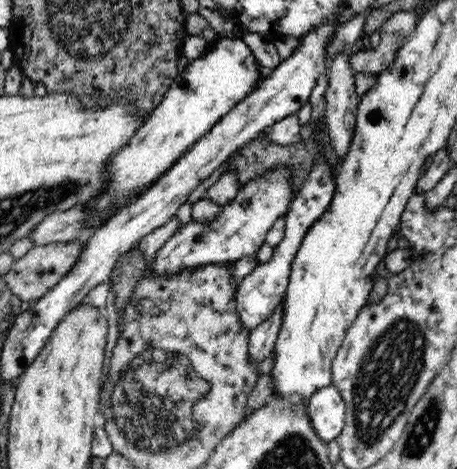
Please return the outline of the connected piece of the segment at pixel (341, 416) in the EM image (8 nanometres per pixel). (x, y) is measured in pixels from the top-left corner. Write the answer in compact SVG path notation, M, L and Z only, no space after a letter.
M336 385L319 388L309 398L308 415L316 434L324 442L332 442L345 425L345 402Z

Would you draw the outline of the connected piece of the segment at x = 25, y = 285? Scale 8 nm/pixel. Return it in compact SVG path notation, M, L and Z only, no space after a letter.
M79 240L70 242L70 244L36 245L28 251L28 254L24 254L17 259L14 258L10 269L2 276L3 281L22 301L30 300L34 302L44 296L60 280L60 277L68 272L82 247L83 242L79 242Z

